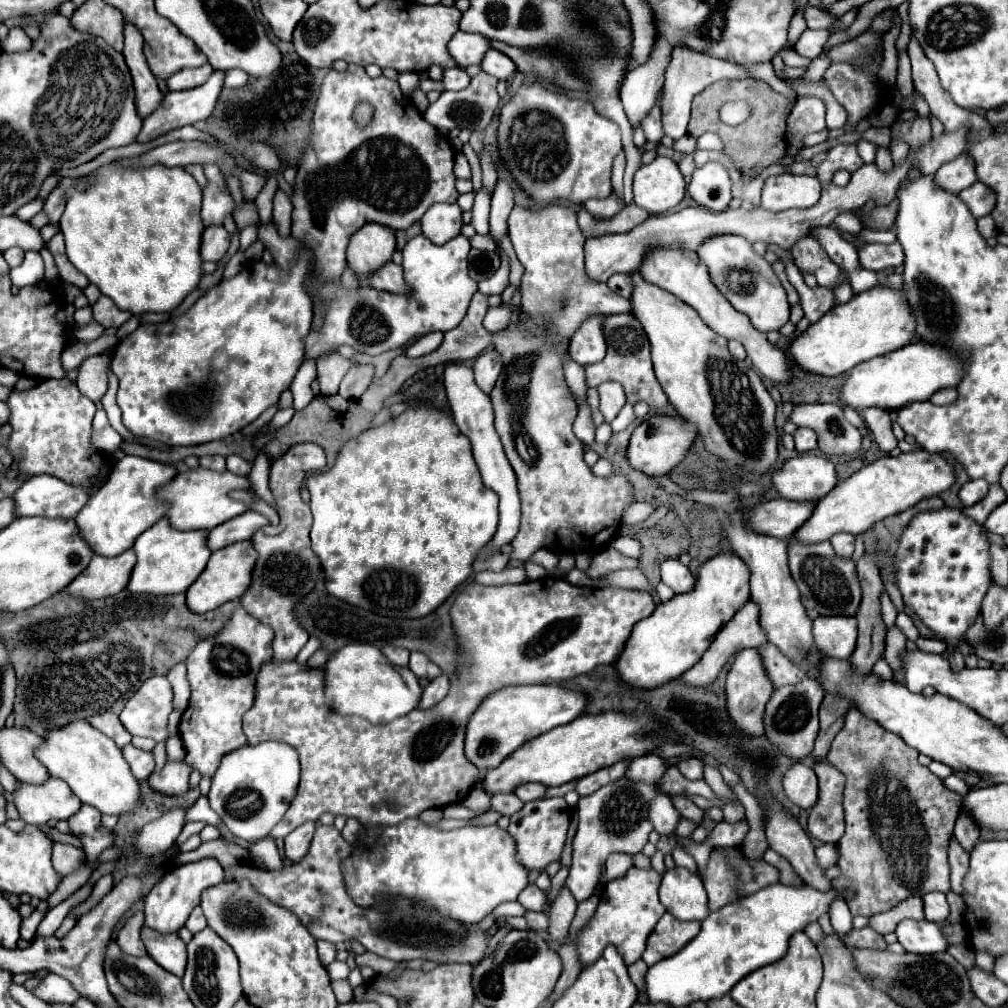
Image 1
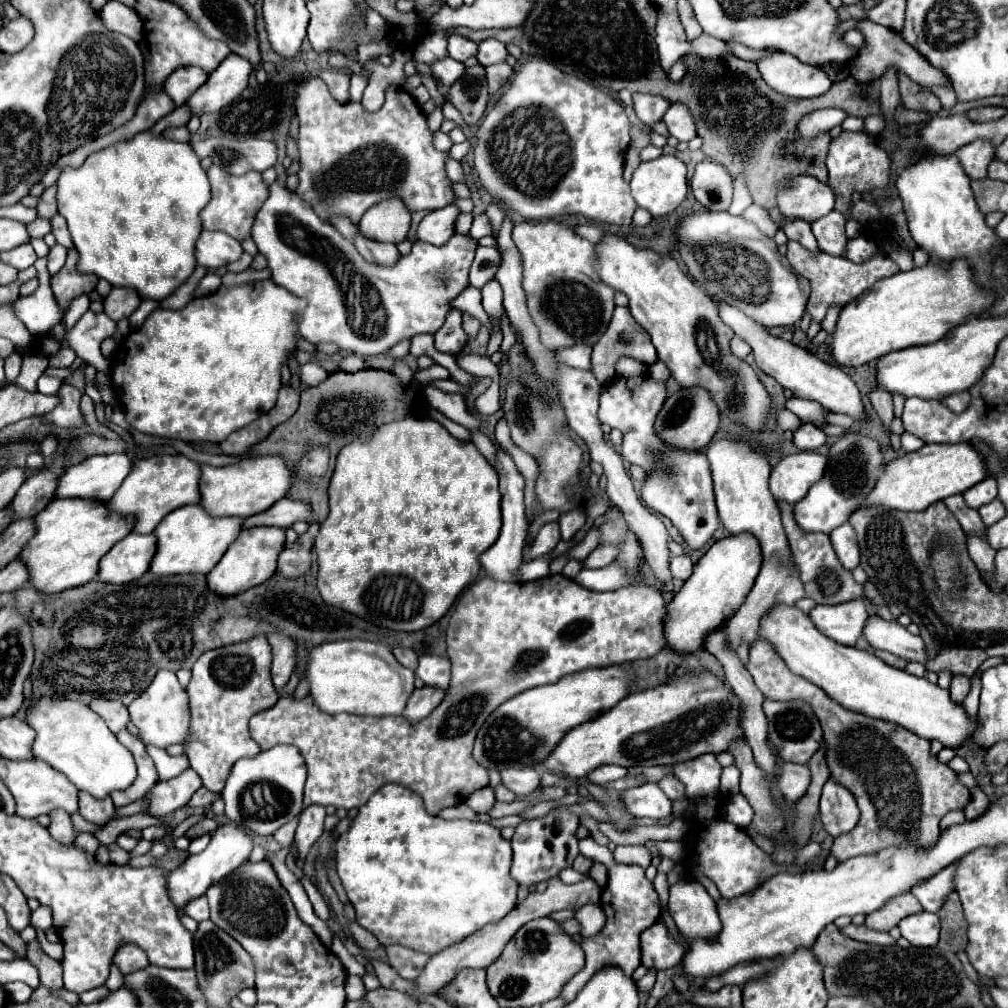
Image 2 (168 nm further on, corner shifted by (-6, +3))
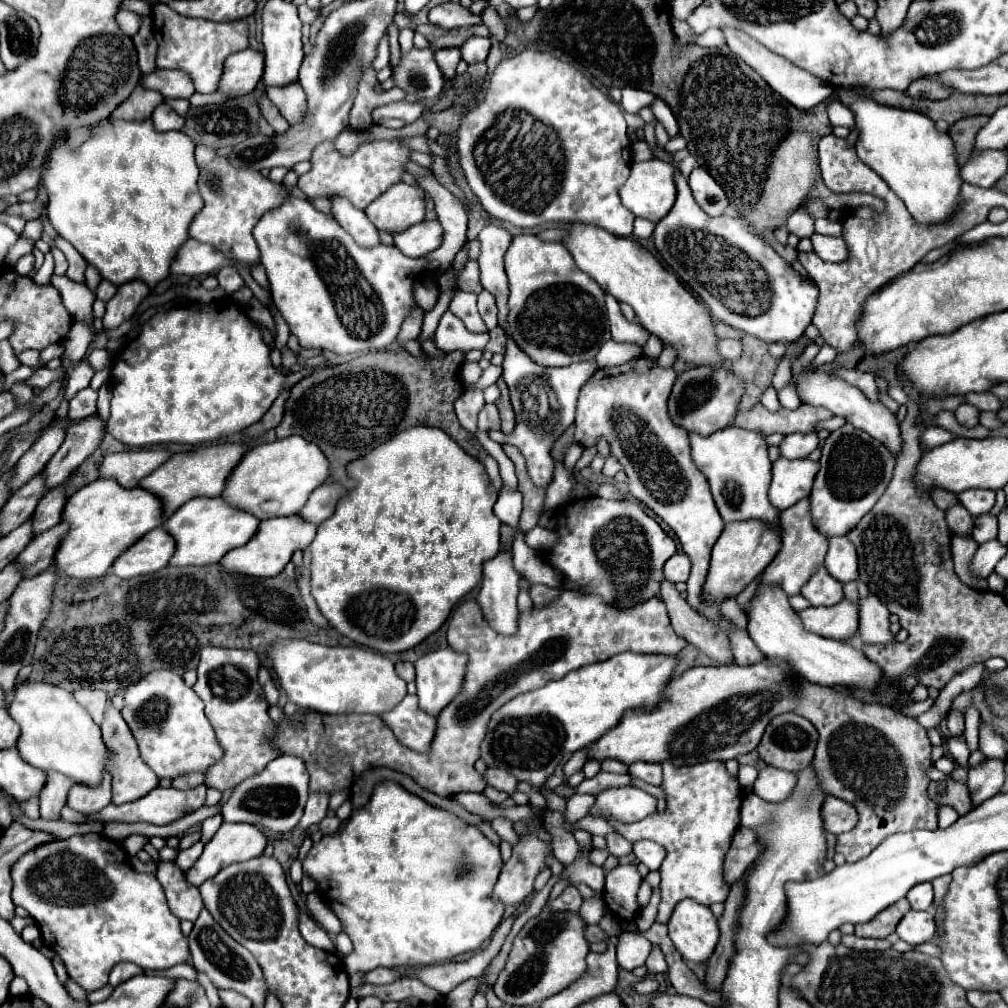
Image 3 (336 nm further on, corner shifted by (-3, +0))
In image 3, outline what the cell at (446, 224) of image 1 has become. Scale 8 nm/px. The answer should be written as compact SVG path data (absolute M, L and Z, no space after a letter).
M422 221L400 233L394 233L394 245L408 257L422 257L442 243L442 225L438 221Z

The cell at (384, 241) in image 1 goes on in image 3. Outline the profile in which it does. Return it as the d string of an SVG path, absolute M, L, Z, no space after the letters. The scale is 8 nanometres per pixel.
M398 183L392 185L386 193L374 199L364 213L376 225L376 229L396 233L410 225L424 221L426 203L424 203L424 189L418 185Z

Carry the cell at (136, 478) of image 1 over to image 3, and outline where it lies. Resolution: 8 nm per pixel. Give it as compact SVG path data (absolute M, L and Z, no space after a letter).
M212 443L206 447L198 447L194 451L176 453L164 465L160 465L152 475L140 481L140 487L156 493L164 501L164 513L172 515L180 505L184 505L194 497L222 495L232 469L240 463L246 451L248 447L242 443Z

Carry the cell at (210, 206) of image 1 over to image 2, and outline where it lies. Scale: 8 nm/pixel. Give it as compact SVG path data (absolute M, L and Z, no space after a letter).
M211 166L207 176L209 176L209 182L211 182L213 198L201 212L203 228L205 230L223 230L237 240L251 236L251 226L253 226L255 214L259 212L263 200L267 198L267 186L263 184L261 174L249 172L245 176L231 176L223 168Z

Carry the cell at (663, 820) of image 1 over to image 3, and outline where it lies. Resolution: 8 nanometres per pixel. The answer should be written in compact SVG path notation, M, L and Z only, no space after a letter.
M628 785L600 791L588 815L612 817L620 823L634 823L648 817L654 811L656 811L656 799L650 793Z

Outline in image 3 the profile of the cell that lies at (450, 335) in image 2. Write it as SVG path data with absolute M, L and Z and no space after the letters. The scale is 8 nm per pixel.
M446 311L440 319L440 325L436 329L436 345L440 351L448 353L454 349L462 349L462 351L472 351L472 349L484 349L490 335L488 333L480 333L480 335L472 335L464 323L460 319L456 319L450 311Z

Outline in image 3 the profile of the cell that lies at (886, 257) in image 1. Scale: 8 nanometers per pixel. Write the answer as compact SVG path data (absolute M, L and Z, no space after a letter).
M814 233L810 239L812 239L812 245L814 245L814 253L824 261L840 263L848 257L846 243L844 243L842 237L830 237L830 235Z

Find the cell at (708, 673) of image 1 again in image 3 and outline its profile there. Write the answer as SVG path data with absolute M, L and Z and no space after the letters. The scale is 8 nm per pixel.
M804 497L790 509L782 511L780 525L782 525L782 549L762 573L762 583L776 583L784 587L786 595L798 595L802 585L806 585L812 573L824 563L824 557L828 553L828 537L814 527L810 515L810 497Z

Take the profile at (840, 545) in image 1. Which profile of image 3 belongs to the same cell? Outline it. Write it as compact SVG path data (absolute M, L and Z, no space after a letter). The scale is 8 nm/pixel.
M846 535L830 539L830 549L828 549L824 567L840 583L856 581L856 577L858 577L856 547L848 541Z

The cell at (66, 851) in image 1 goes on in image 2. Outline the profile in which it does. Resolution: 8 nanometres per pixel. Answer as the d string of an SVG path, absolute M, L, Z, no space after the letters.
M55 810L55 814L51 812L49 834L51 834L57 842L61 842L61 844L65 844L65 846L73 844L73 840L75 840L75 830L73 830L73 824L71 824L67 812L63 812L63 810Z

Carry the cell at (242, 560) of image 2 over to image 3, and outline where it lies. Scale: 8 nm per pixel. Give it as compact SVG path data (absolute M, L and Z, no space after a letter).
M300 515L264 519L260 523L258 531L254 533L254 537L246 545L228 551L222 557L220 565L224 565L224 569L228 573L246 573L252 577L274 577L276 573L280 573L286 567L286 563L292 559L294 551L304 551L312 543L314 535L316 535L316 525L306 521Z

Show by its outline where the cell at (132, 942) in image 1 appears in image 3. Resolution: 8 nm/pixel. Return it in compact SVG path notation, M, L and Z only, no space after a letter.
M118 963L118 965L114 965L114 969L110 971L110 981L108 981L108 983L110 983L112 987L116 987L116 985L128 981L128 979L134 977L134 975L140 975L140 973L142 973L142 969L140 969L138 965Z

